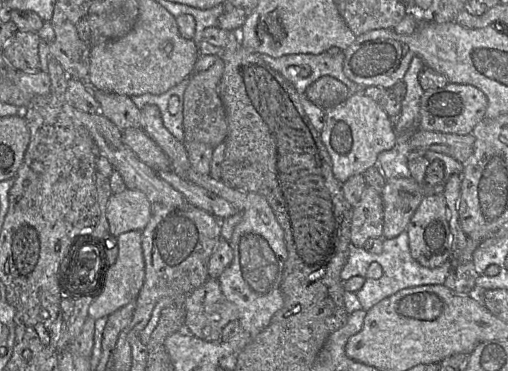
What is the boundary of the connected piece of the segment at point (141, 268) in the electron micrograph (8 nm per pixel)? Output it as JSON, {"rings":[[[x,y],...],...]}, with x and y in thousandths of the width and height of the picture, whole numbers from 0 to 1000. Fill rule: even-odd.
{"rings":[[[264,620],[264,623],[246,625],[234,633],[228,644],[232,660],[232,690],[228,706],[211,717],[205,704],[201,714],[201,695],[199,695],[199,725],[201,730],[205,730],[205,747],[207,747],[205,771],[199,787],[183,795],[183,806],[173,830],[173,852],[185,860],[193,860],[199,854],[213,854],[217,846],[220,846],[234,830],[266,809],[283,760],[285,706],[280,677],[280,623]]]}

